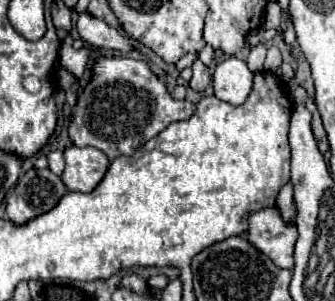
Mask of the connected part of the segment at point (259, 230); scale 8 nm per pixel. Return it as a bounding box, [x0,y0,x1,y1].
[246,206,296,268]

